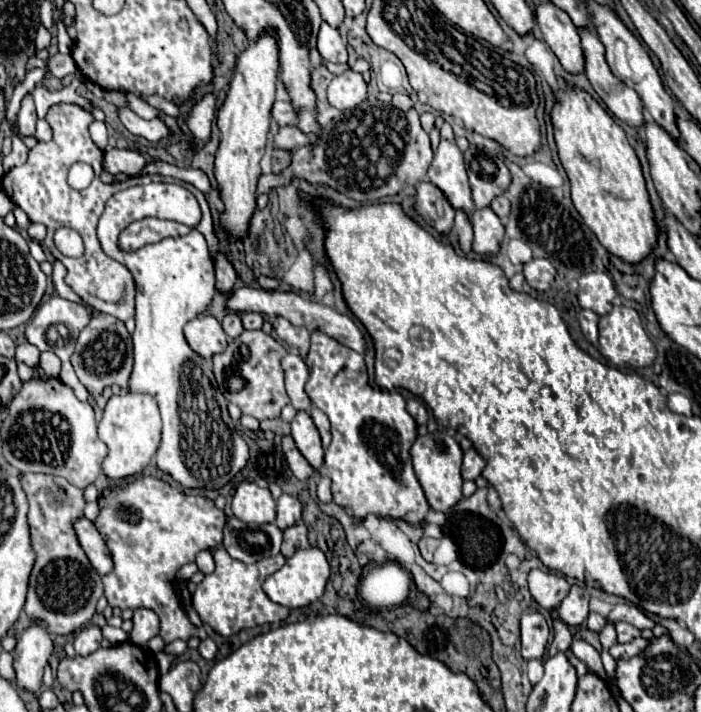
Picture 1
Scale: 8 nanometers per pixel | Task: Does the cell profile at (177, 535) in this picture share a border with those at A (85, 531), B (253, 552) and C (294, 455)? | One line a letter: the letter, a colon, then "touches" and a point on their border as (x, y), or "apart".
A: touches (107, 548)
B: touches (222, 532)
C: apart

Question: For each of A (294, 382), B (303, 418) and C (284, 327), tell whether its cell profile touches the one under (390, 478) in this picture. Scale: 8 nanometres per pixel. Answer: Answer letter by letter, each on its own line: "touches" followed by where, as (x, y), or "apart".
A: touches (306, 382)
B: touches (323, 460)
C: touches (309, 345)

